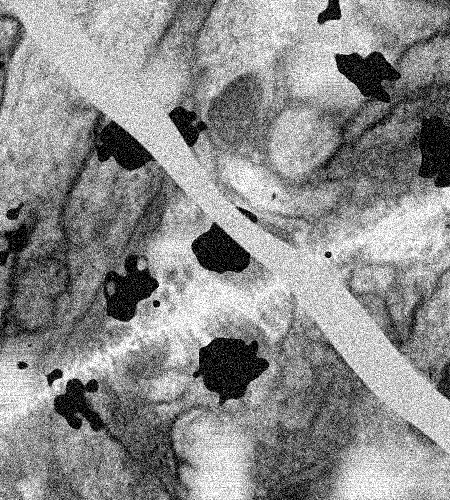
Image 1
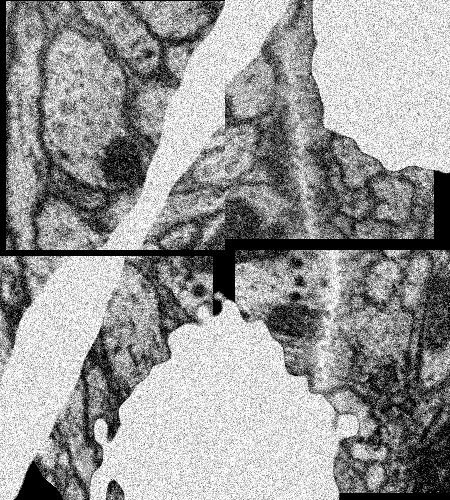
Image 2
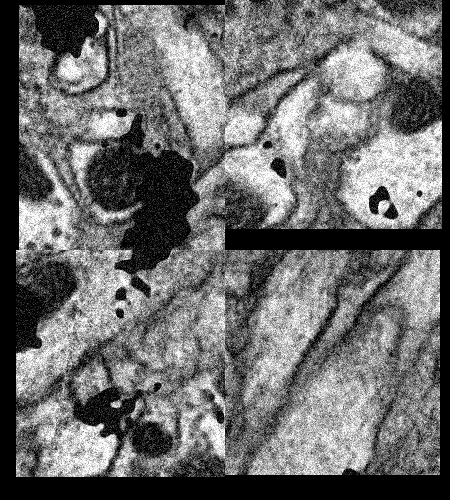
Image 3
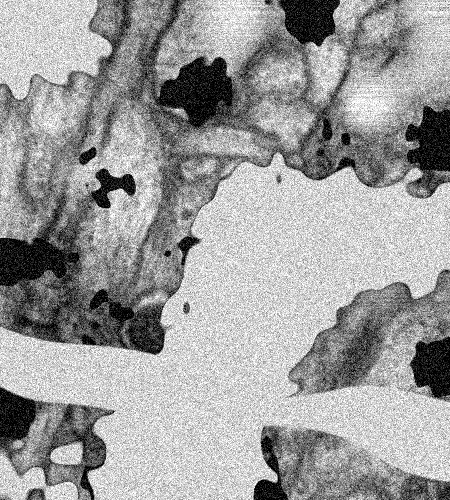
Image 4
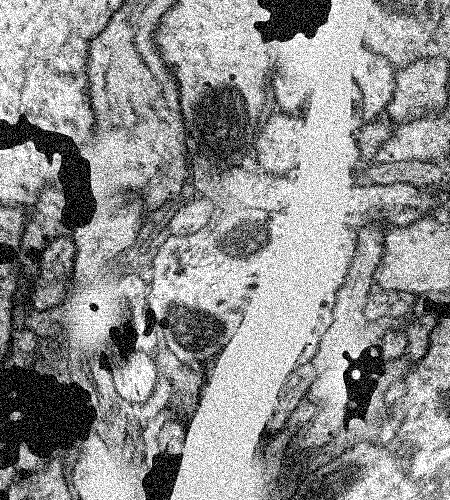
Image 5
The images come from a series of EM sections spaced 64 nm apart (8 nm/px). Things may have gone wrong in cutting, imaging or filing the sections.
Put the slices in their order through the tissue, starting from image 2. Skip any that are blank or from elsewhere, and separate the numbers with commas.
2, 4, 3, 1, 5

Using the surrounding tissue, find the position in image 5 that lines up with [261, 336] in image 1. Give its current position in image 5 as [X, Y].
[214, 320]

